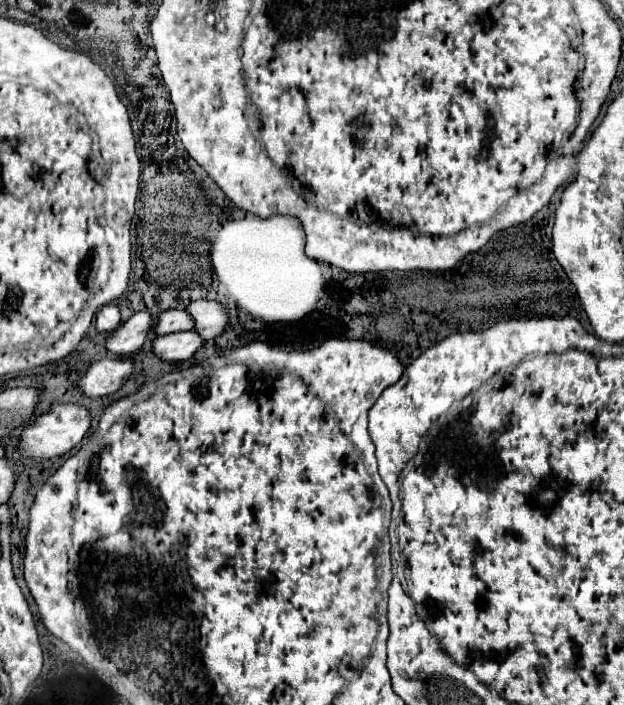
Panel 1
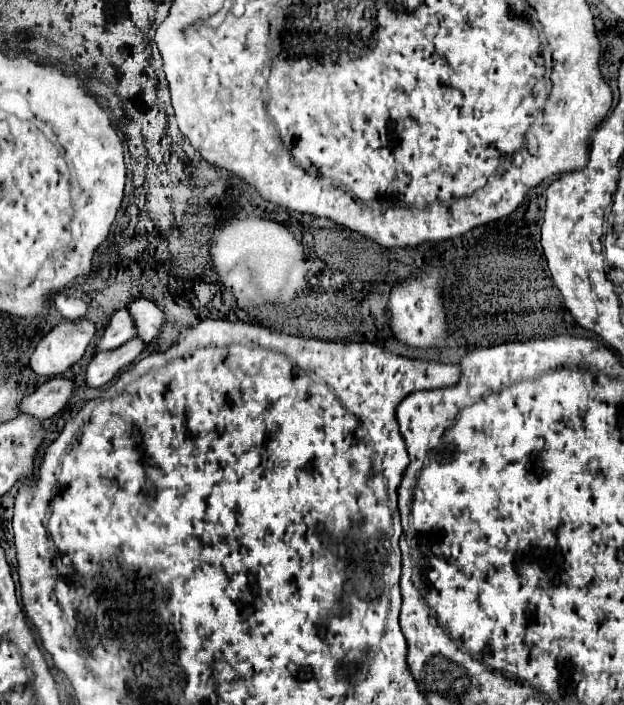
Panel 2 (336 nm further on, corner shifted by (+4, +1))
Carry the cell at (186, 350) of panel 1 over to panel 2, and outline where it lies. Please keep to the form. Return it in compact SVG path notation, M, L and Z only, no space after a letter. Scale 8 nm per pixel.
M132 338L126 344L122 344L120 348L98 352L86 370L88 386L90 388L102 388L110 380L114 380L114 376L120 370L128 368L144 352L144 348L146 348L146 344L140 338Z

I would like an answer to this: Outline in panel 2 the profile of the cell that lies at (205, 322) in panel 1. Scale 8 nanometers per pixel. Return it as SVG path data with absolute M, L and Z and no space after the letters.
M138 298L132 304L128 304L128 310L134 314L138 326L138 338L142 338L144 342L154 340L166 326L166 314L152 300Z

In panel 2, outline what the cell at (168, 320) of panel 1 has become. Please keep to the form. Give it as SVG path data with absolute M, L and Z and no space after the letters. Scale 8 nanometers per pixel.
M122 308L108 322L104 336L96 342L96 350L98 352L102 352L102 350L114 350L114 348L122 346L124 342L128 342L128 340L132 340L136 336L138 336L138 330L136 330L134 316L126 308Z

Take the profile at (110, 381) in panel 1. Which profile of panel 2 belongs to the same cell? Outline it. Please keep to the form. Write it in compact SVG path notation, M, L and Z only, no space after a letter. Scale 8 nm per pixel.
M60 376L50 378L20 402L20 412L42 420L54 418L68 406L68 402L74 396L74 390L76 390L74 380L60 378Z

